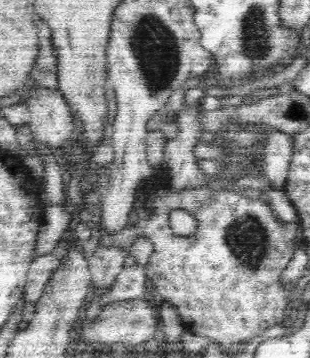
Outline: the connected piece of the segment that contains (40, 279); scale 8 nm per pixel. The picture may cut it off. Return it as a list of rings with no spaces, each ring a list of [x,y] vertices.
[[[52,253],[33,258],[30,264],[27,284],[25,286],[24,301],[37,303],[45,293],[47,282],[53,278],[55,270],[61,266],[61,258]]]

